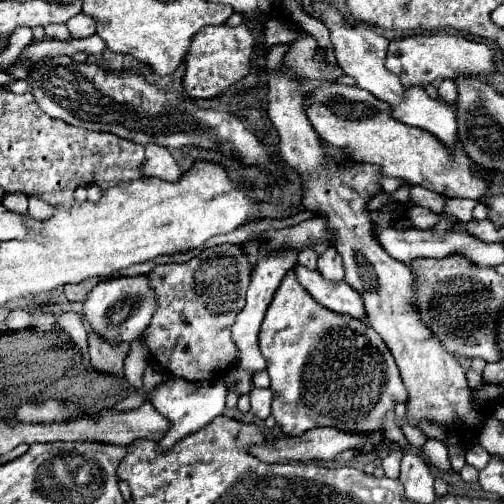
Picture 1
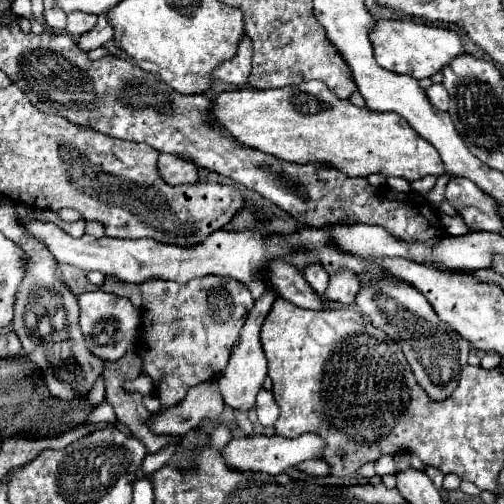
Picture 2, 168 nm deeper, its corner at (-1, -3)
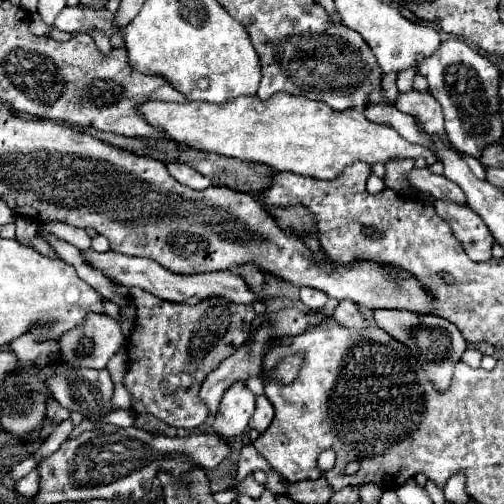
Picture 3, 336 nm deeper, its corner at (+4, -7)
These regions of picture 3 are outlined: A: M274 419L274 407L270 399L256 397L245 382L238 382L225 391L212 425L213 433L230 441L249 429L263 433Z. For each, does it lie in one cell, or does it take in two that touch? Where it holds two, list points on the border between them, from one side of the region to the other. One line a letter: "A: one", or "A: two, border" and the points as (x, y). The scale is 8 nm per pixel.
A: two, border (256, 397), (254, 410), (247, 424), (249, 428)

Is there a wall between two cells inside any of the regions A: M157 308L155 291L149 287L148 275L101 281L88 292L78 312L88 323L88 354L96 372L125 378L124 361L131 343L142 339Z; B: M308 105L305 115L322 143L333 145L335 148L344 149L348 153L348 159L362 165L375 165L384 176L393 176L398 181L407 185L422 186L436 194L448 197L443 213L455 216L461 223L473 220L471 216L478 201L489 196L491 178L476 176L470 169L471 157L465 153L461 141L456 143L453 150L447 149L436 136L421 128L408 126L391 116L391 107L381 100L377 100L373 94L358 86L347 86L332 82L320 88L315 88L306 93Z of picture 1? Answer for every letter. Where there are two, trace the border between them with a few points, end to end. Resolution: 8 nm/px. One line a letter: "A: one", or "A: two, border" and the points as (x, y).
A: two, border (89, 330), (114, 346), (121, 342), (126, 342), (129, 345)
B: two, border (448, 198), (461, 197), (477, 201)

